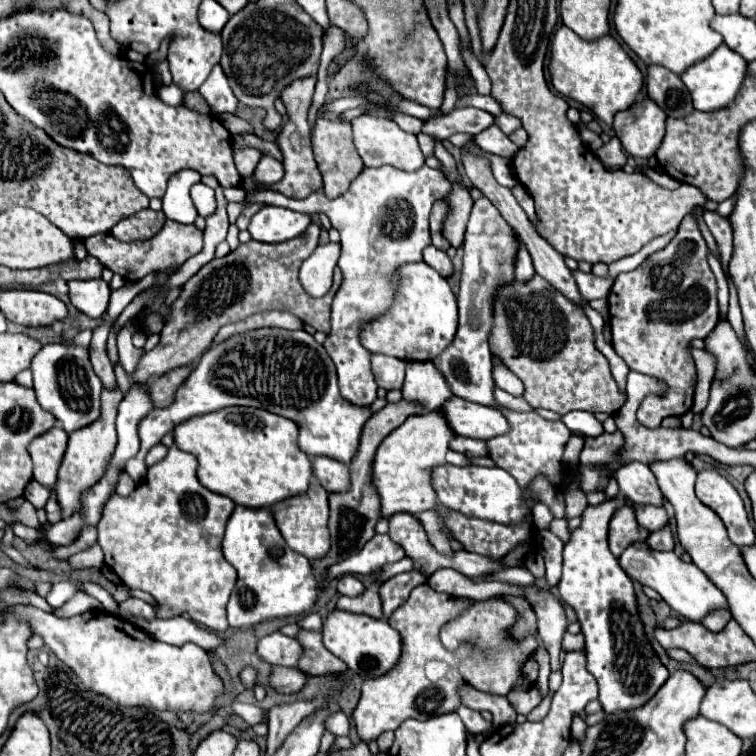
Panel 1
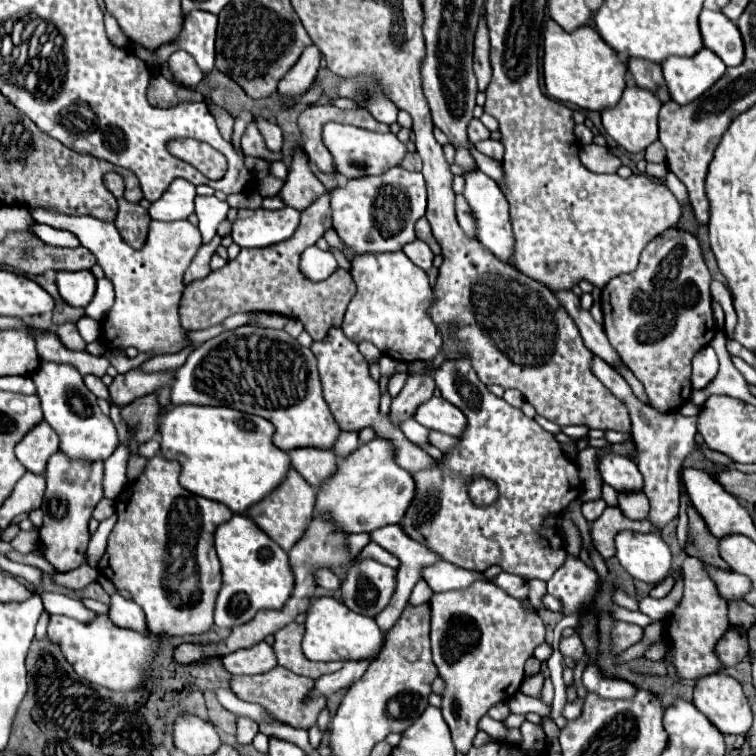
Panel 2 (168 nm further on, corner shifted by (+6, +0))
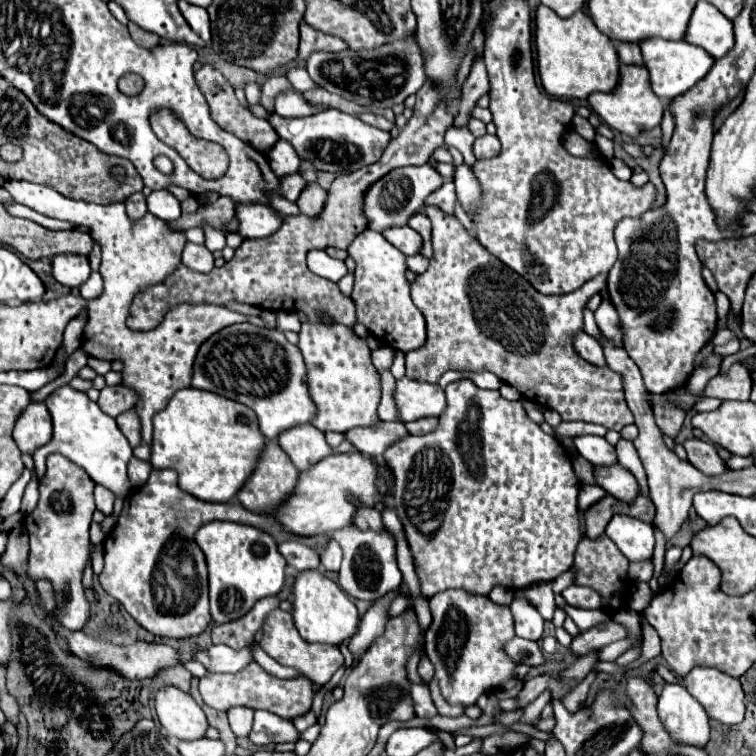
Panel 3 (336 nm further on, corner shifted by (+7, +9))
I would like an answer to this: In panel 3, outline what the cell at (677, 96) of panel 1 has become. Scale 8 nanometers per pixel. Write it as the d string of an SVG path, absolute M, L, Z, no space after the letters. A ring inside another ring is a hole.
M616 43L616 51L618 51L618 59L622 63L634 63L634 65L642 65L642 55L640 55L640 47L636 43Z

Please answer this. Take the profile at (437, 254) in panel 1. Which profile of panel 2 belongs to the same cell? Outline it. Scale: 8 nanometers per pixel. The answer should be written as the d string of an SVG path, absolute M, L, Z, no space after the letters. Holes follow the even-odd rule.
M415 240L411 244L407 244L403 248L403 252L411 258L411 262L415 262L419 268L429 270L433 266L433 252L429 250L429 246L425 246L421 240Z

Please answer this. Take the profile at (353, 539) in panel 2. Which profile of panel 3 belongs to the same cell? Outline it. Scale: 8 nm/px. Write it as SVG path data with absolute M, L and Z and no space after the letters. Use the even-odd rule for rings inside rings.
M152 469L148 481L144 487L134 489L126 499L124 499L124 509L118 515L118 523L110 531L104 543L104 569L98 575L100 585L108 595L112 595L130 615L132 619L142 625L148 633L158 635L158 637L168 637L168 639L188 639L188 637L198 637L202 631L206 631L210 623L210 611L208 611L208 569L206 569L206 559L200 547L194 541L194 533L210 521L236 521L242 525L254 525L256 529L264 529L276 537L276 541L288 541L296 539L302 543L308 543L310 547L316 549L316 545L322 545L324 535L320 537L294 537L284 533L282 527L278 527L270 517L266 519L264 515L246 511L238 503L206 503L200 501L188 493L184 493L178 487L178 475L172 469Z

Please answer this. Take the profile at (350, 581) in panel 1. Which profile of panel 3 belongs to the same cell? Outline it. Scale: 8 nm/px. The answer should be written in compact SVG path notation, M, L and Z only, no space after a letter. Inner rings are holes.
M284 541L278 545L280 555L286 559L286 563L290 567L294 567L296 571L310 571L310 569L320 569L320 557L318 553L300 543L300 541Z

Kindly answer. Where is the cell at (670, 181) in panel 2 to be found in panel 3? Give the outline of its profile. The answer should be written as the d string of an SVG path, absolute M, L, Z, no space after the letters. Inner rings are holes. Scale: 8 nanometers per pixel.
M668 109L664 111L660 127L662 130L662 148L665 150L670 143L675 128L673 116Z

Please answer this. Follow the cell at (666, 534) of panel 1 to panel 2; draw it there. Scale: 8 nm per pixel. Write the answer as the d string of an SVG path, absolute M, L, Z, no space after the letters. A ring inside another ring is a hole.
M597 356L593 358L593 374L621 400L625 402L627 410L629 410L629 416L631 416L631 436L637 444L637 468L641 470L643 474L643 480L645 480L645 486L643 486L643 492L645 496L649 498L651 502L651 514L649 514L649 522L653 524L653 530L655 532L661 532L673 518L677 518L677 512L679 512L679 490L677 484L679 484L679 470L681 470L681 464L683 460L695 452L695 450L701 450L703 456L717 464L717 466L731 466L733 462L727 458L727 456L721 456L721 452L713 452L705 446L697 446L695 442L695 424L693 422L687 422L685 420L697 420L697 414L695 416L683 416L679 412L671 412L671 414L661 414L661 412L655 412L653 408L649 408L647 404L643 404L631 390L631 386L625 382L625 378L615 370L615 368L609 368L609 364L605 364L603 360L597 360Z

